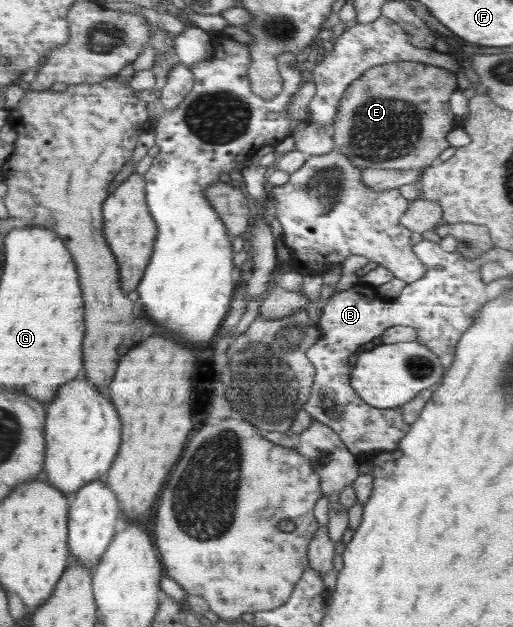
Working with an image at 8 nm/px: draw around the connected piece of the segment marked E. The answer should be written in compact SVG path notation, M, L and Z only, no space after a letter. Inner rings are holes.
M414 60L377 65L376 67L366 70L366 72L362 73L360 78L354 80L354 83L346 88L346 92L342 94L342 100L340 100L340 104L338 104L338 112L336 112L336 118L334 118L334 125L332 127L333 143L335 144L336 149L343 155L346 155L346 158L354 166L357 166L362 170L388 169L388 163L394 161L394 159L406 159L408 163L404 163L404 167L418 167L418 169L420 169L420 167L426 169L430 167L430 165L435 164L438 162L441 153L446 150L447 147L450 147L446 135L448 135L452 129L456 128L455 115L452 113L449 103L452 92L458 89L455 73L456 72L435 65L414 62Z

